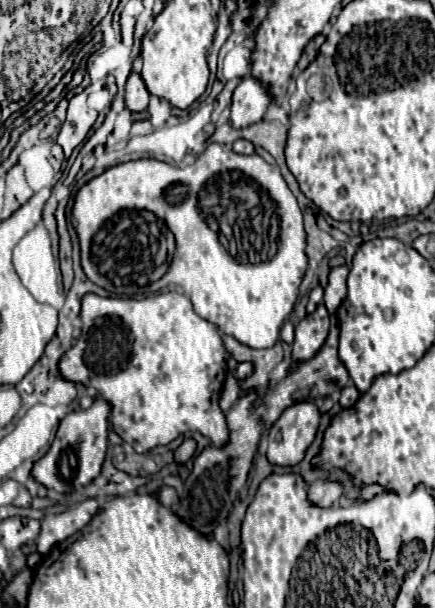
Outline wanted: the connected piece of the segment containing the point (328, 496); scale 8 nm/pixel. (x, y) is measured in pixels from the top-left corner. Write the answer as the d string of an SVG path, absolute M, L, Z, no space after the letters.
M317 480L313 484L309 484L307 488L307 500L319 508L329 508L333 506L339 496L341 496L341 484L339 482L325 482L325 480Z

